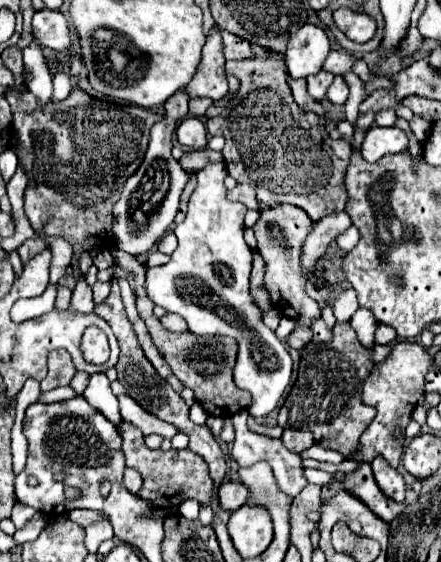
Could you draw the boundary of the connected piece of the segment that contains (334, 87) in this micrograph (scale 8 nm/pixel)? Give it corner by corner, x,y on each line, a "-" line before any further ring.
336,76
334,82
330,84
328,92
326,92
326,98
334,104
344,104
346,98
348,98
348,84
344,80
344,76

